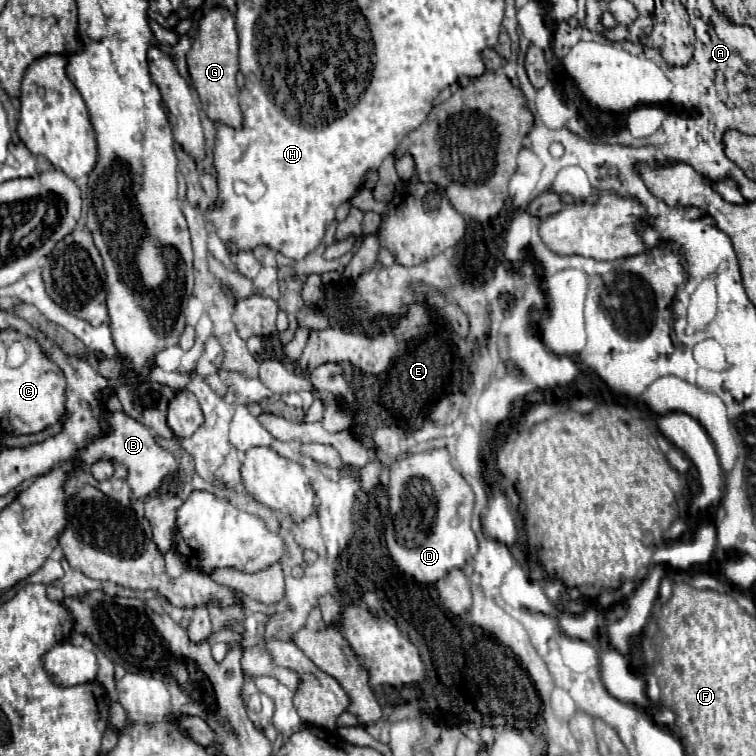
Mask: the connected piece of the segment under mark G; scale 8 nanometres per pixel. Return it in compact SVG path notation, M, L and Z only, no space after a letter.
M216 6L200 20L198 34L194 38L194 44L188 52L188 72L192 78L192 84L198 92L198 98L202 102L202 110L208 114L212 122L222 122L232 128L242 126L242 112L238 106L238 86L236 86L236 74L238 74L238 32L236 32L236 20L234 16L222 8Z

